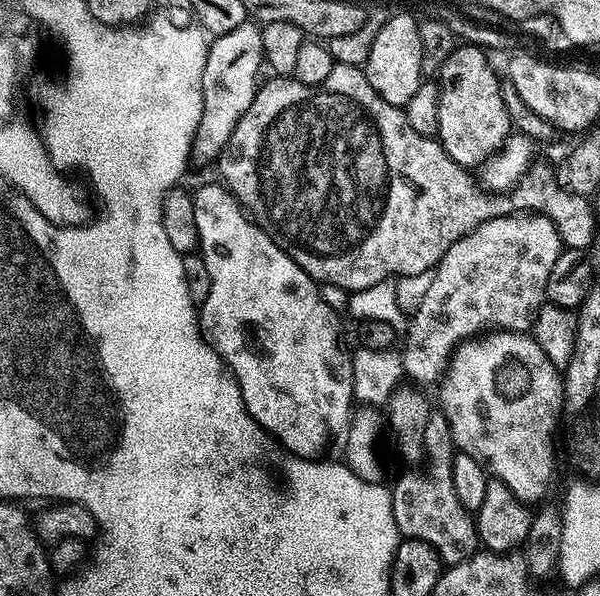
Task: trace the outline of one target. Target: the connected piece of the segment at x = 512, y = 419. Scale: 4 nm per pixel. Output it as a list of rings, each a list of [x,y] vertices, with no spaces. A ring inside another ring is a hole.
[[[497,331],[464,342],[452,353],[441,388],[441,412],[447,417],[456,450],[473,455],[517,500],[524,503],[541,500],[551,489],[551,476],[555,473],[555,428],[559,425],[559,412],[562,414],[565,406],[560,370],[541,351],[534,336]]]

